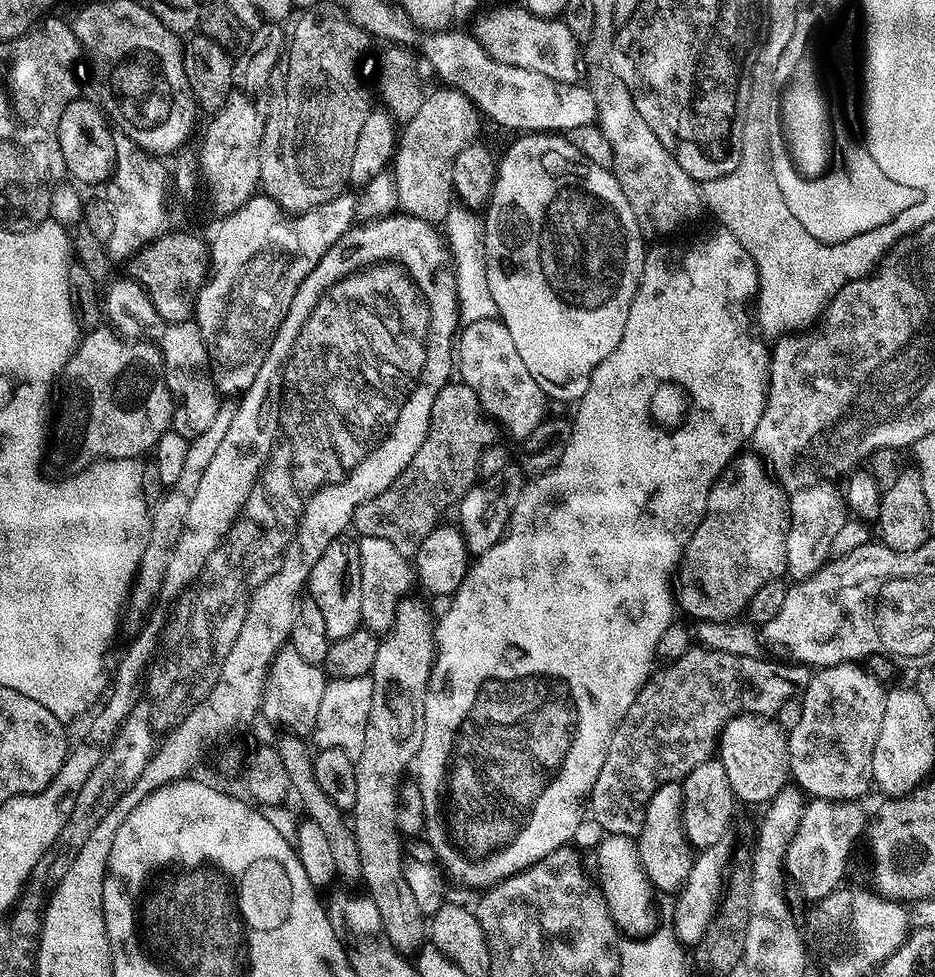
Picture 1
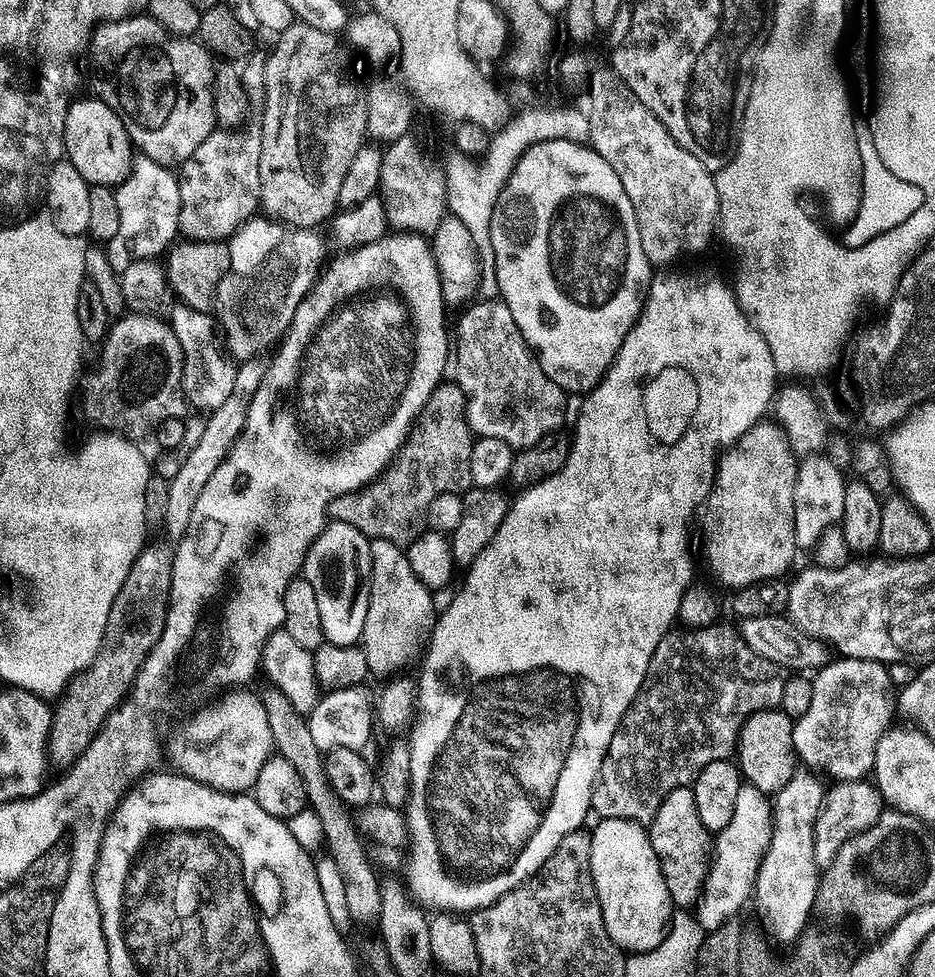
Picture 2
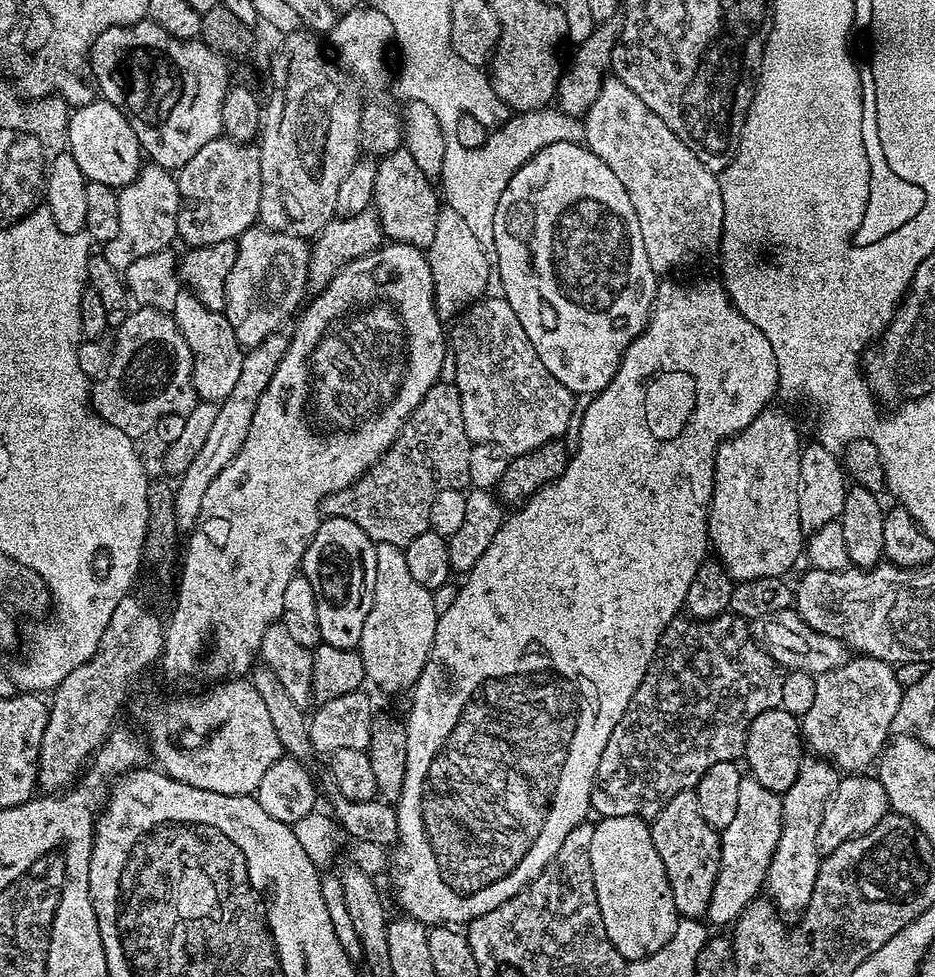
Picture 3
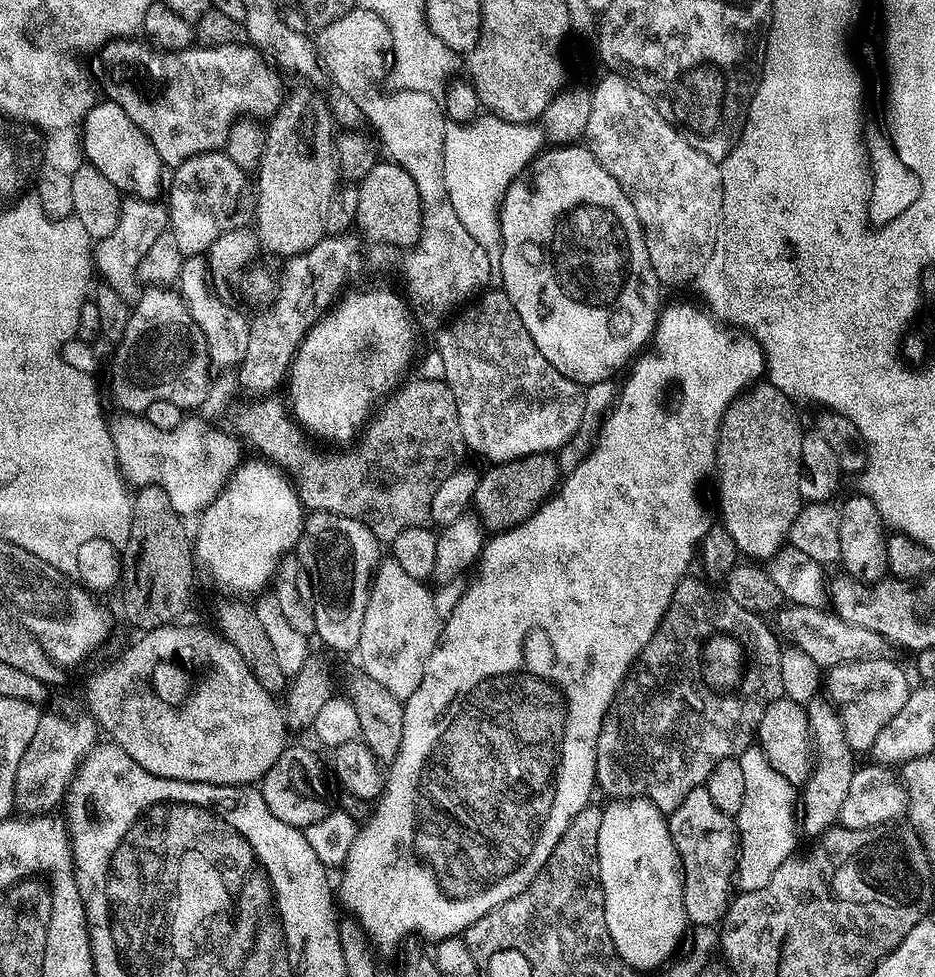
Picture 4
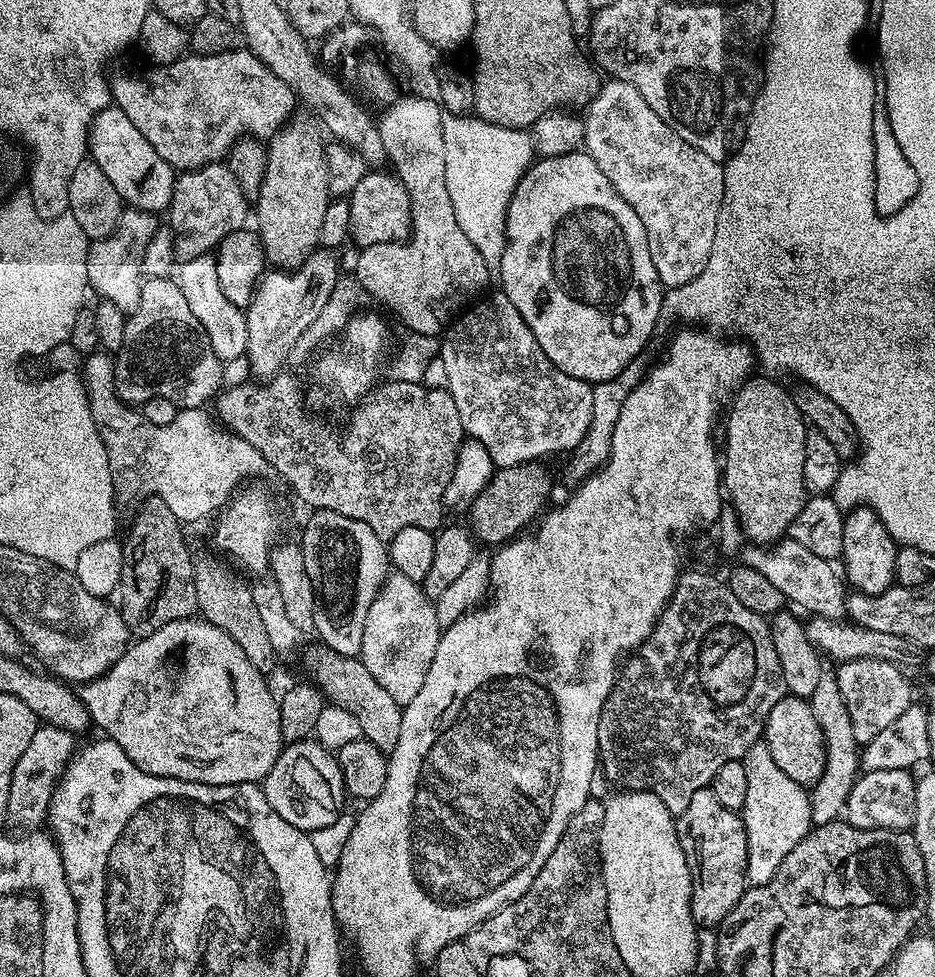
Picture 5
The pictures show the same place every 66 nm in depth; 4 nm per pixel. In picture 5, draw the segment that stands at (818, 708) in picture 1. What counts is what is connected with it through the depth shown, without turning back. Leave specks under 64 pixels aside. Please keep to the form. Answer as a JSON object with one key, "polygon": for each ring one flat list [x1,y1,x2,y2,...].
{"polygon":[[872,656,849,658,835,669,838,690,846,702,846,710,850,714,850,726,854,730,857,745,870,743,894,718,906,714,906,710,914,702,912,688,908,680,888,660,875,660]]}

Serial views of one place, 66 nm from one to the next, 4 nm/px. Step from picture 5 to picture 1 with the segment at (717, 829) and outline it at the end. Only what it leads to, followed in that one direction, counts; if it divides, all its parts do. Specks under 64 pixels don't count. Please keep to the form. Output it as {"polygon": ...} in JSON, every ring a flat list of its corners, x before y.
{"polygon":[[679,783,663,784,644,807,644,825,638,837,640,865,657,893,679,893,692,869,694,849,684,832,684,790]]}

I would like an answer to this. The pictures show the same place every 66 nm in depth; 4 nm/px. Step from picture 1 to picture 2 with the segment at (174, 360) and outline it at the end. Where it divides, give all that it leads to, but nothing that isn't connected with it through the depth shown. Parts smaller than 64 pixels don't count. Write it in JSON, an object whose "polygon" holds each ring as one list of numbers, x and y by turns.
{"polygon":[[181,307,170,319,172,333,180,347,180,384,184,387,184,398,189,405,201,408,204,414,210,414,226,398,230,398,230,390,234,390,236,370,229,367,230,360,218,343,218,328,208,312,195,312]]}

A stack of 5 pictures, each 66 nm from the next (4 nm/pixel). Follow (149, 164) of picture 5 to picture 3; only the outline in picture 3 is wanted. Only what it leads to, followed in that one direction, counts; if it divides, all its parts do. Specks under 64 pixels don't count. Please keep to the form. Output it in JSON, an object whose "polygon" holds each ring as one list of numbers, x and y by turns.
{"polygon":[[103,98,93,99,90,104,81,104,68,118,67,151,78,162,85,181,102,182,114,189,121,189,140,174,142,149,130,122,116,107]]}

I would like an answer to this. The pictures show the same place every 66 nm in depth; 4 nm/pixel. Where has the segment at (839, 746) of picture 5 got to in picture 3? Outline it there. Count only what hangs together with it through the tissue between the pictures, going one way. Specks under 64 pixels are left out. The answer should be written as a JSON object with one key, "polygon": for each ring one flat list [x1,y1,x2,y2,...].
{"polygon":[[801,763,798,778,794,778,794,786,790,786,782,796,784,825,768,867,766,892,772,903,784,914,803,913,810,902,822,859,818,830,822,826,822,816,828,802,842,779,841,773,831,763,816,763,820,764]]}

